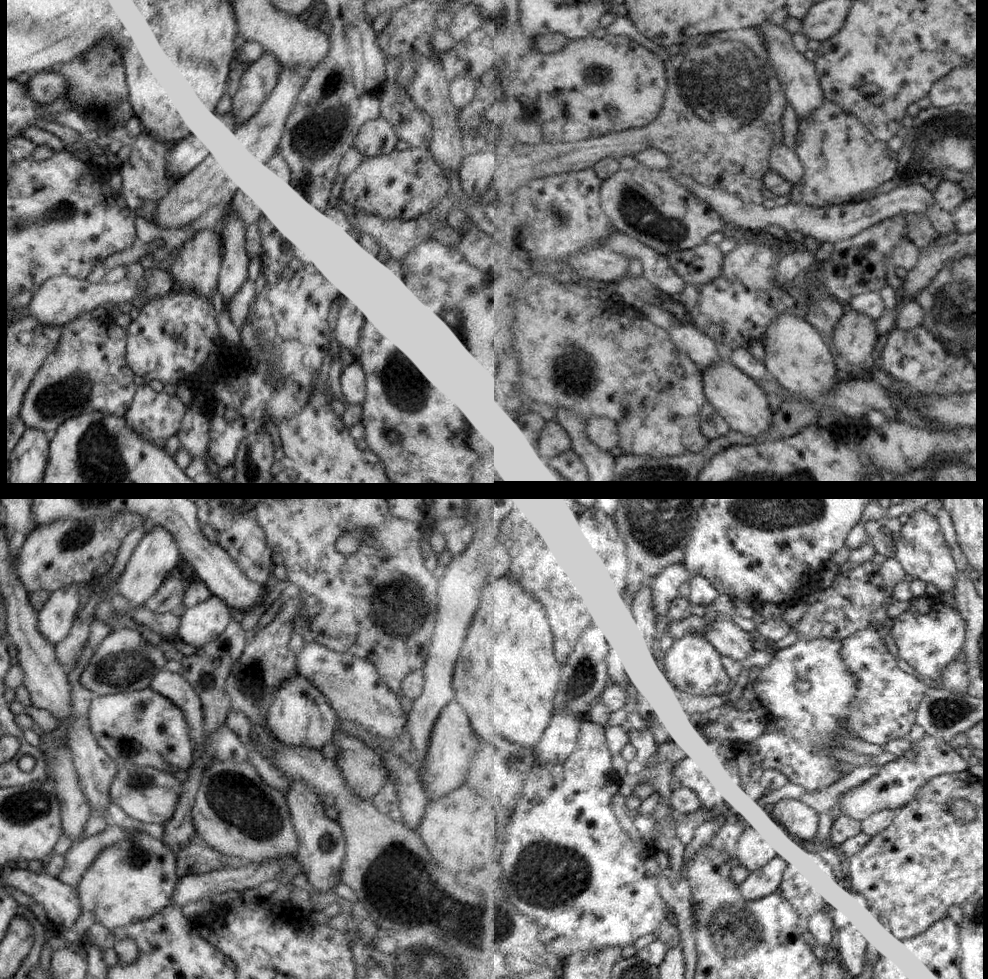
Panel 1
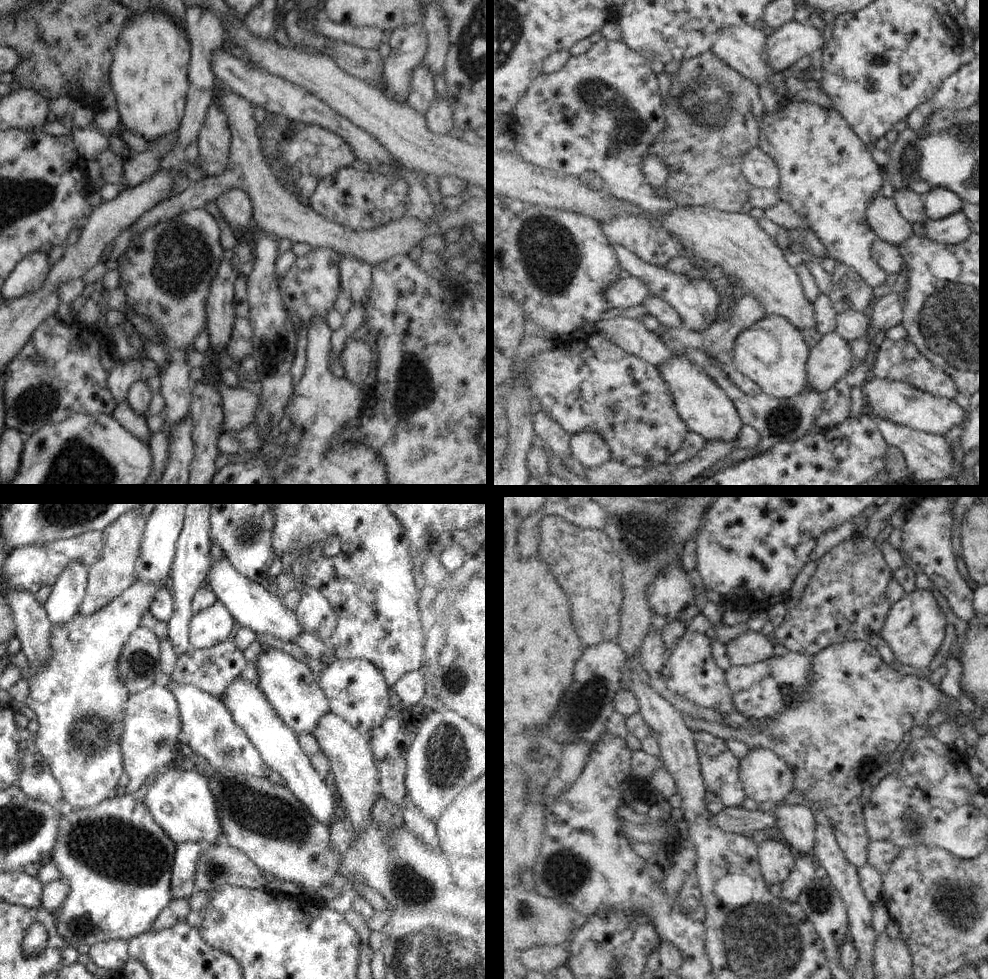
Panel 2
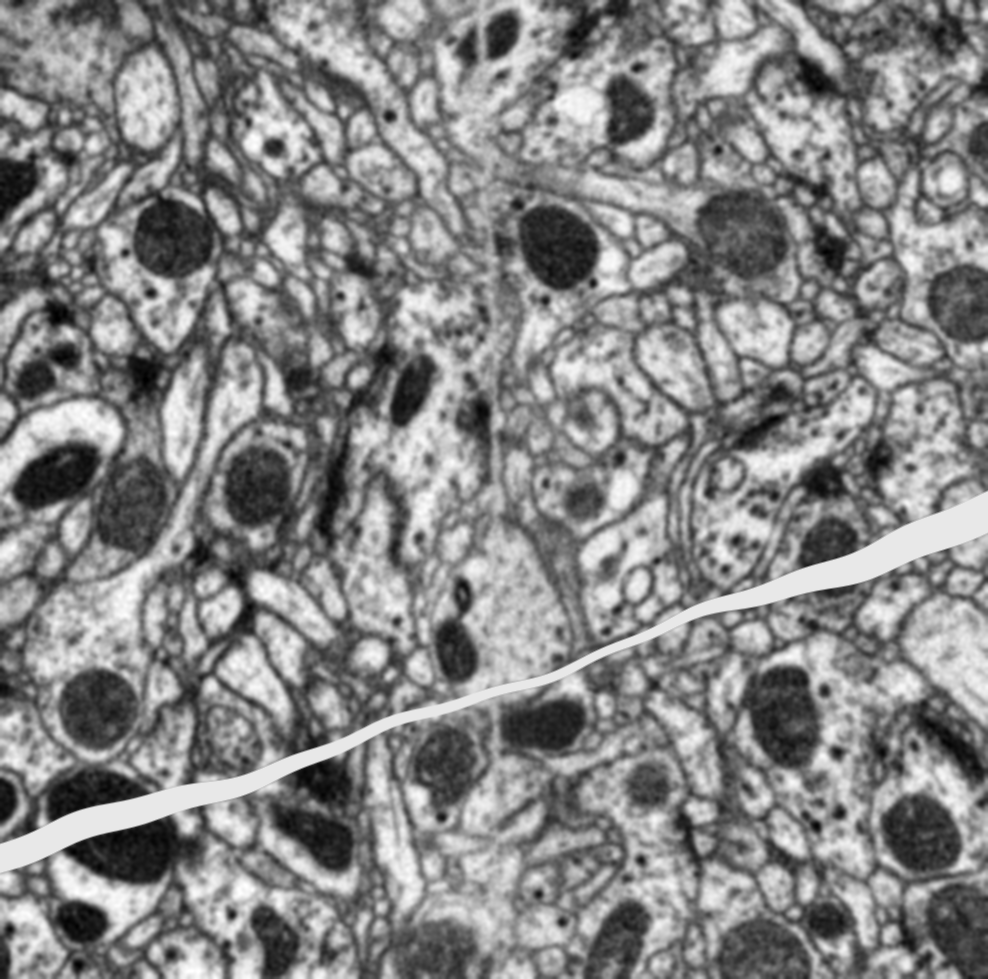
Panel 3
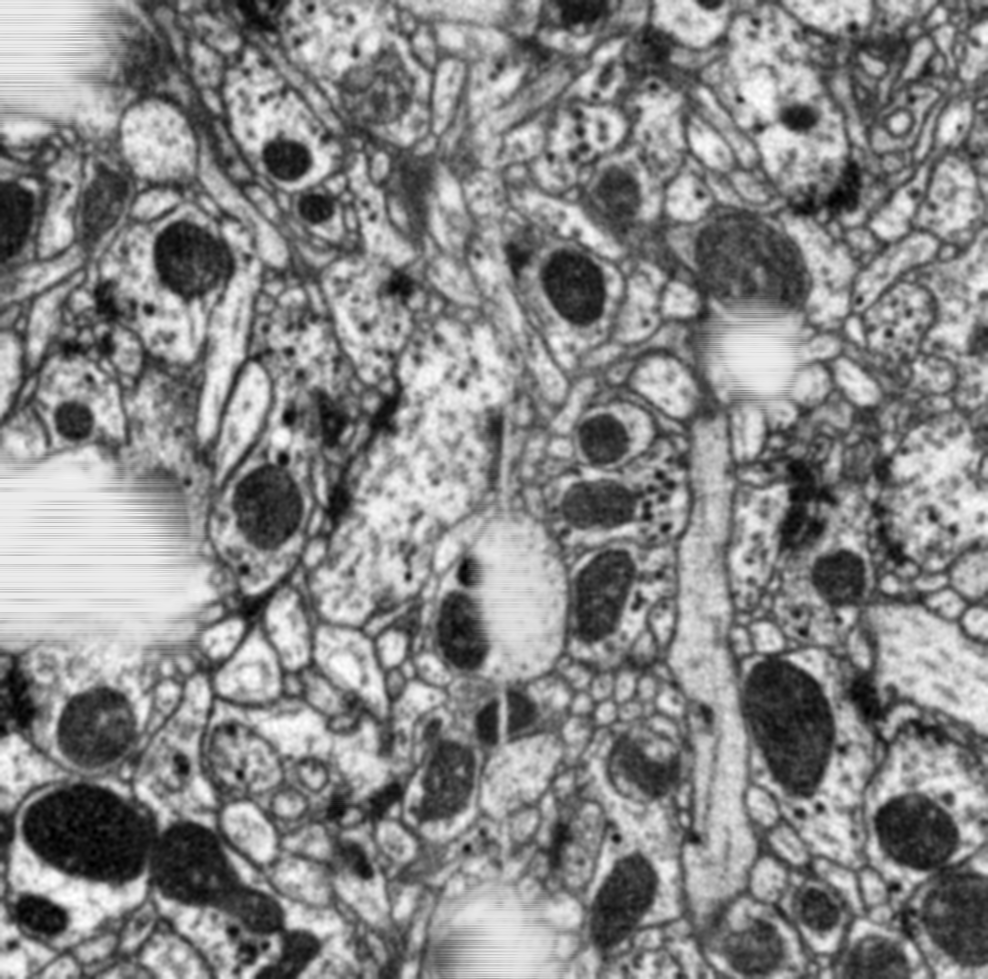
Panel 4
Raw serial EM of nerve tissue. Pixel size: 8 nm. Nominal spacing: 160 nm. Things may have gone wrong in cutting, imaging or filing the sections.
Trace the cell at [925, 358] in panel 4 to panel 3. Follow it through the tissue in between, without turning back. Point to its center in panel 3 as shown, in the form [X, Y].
[911, 343]

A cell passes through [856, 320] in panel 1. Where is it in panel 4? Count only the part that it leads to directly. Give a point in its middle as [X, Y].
[813, 384]

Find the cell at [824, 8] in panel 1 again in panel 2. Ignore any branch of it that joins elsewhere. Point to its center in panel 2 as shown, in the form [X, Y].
[785, 46]

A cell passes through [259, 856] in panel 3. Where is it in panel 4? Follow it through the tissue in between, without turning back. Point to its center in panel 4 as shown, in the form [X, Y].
[300, 879]

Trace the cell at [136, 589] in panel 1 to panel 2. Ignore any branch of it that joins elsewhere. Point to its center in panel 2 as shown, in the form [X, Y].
[163, 525]

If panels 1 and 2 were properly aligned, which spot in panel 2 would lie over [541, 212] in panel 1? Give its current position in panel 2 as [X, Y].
[523, 233]

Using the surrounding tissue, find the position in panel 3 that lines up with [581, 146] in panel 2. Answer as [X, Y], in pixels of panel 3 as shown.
[589, 132]

